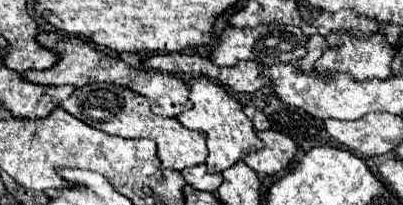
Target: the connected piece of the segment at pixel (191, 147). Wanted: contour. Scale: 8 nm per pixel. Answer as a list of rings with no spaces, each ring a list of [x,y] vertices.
[[[100,83],[100,85],[86,85],[82,89],[76,89],[66,101],[60,103],[64,111],[74,115],[76,119],[84,121],[86,125],[104,131],[108,135],[118,135],[118,137],[130,137],[130,139],[140,139],[148,137],[154,139],[158,145],[158,159],[162,161],[162,169],[176,169],[182,171],[184,167],[200,165],[206,161],[208,149],[206,149],[206,135],[200,131],[190,131],[178,123],[178,119],[170,117],[156,117],[150,111],[150,105],[142,95],[120,87],[112,83]]]

